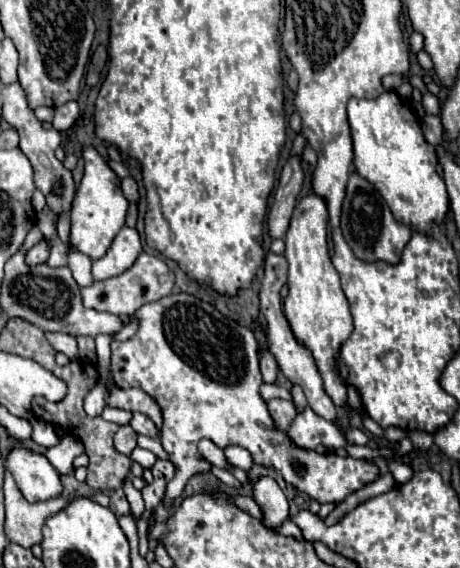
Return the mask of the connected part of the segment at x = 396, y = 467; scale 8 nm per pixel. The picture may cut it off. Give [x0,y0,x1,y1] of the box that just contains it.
[389,460,413,484]

